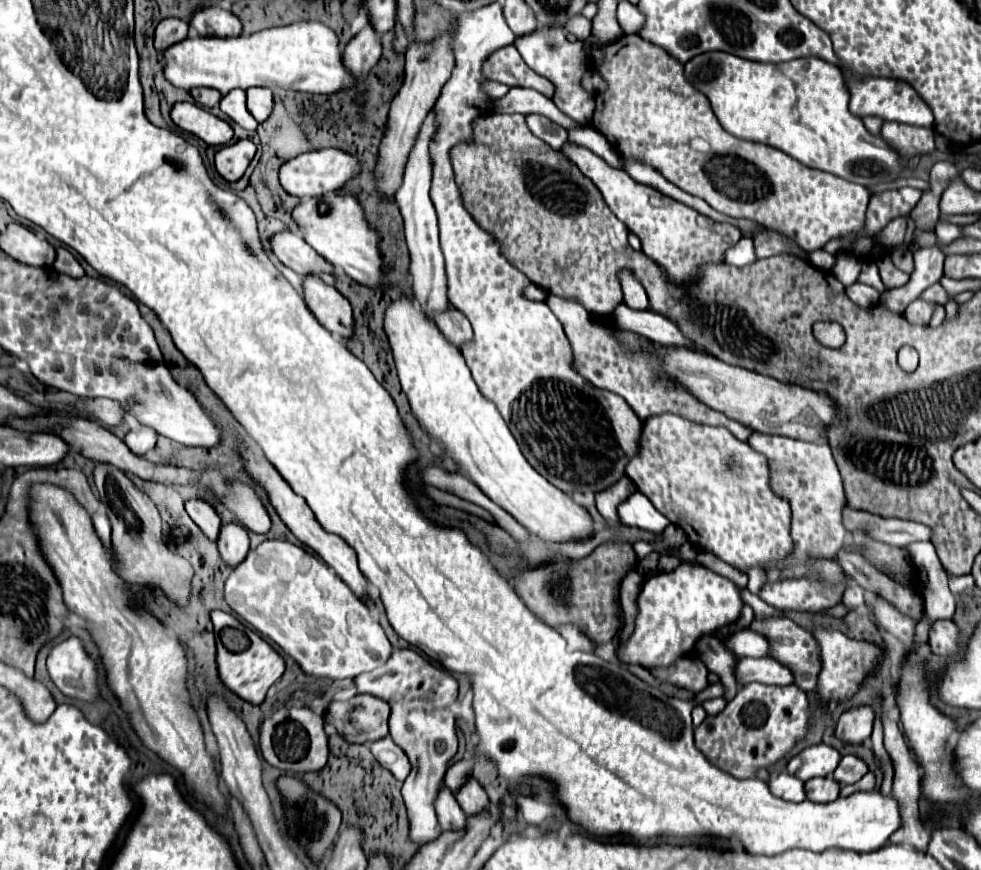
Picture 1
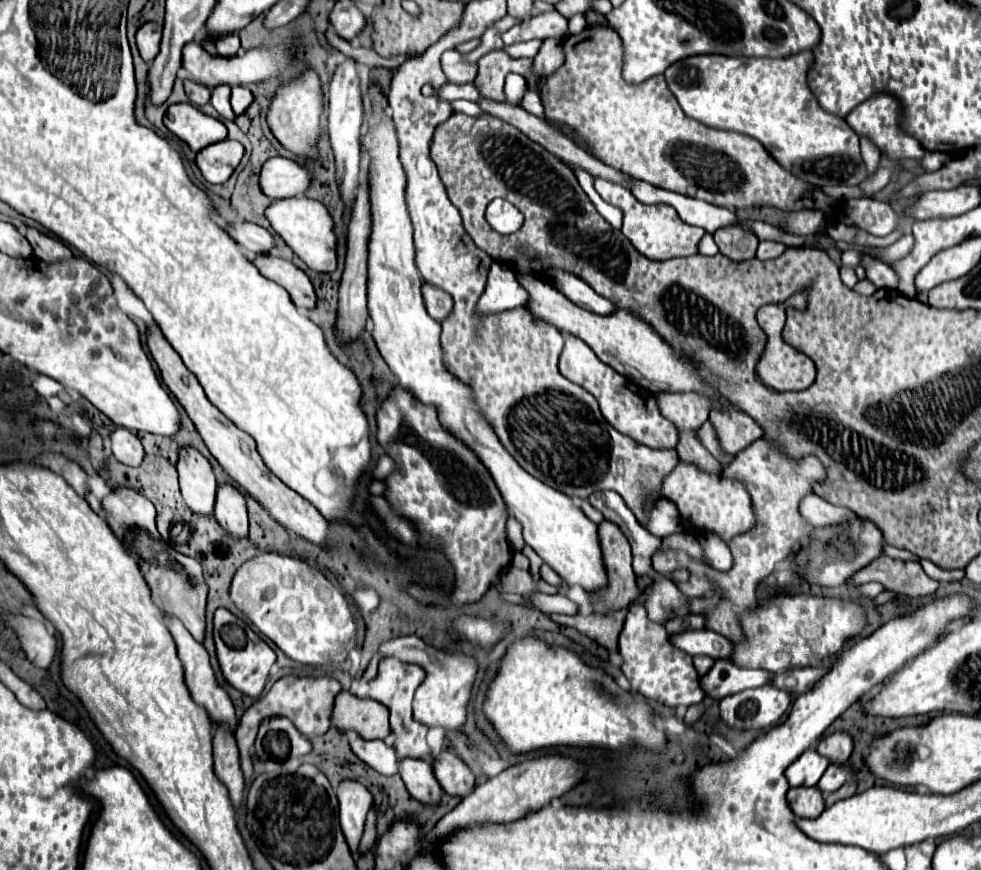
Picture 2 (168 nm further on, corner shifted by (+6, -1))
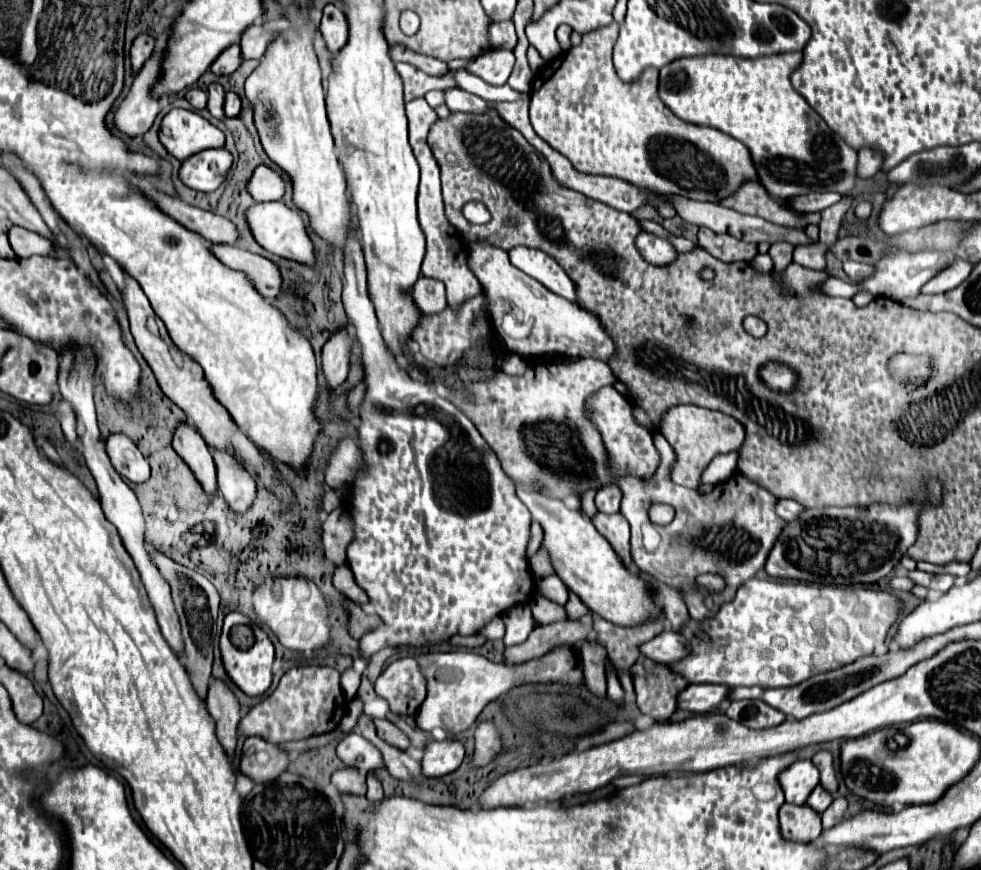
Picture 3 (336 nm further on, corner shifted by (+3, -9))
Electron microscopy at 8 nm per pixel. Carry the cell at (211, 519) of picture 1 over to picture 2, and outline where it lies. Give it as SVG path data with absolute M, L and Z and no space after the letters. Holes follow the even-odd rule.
M182 448L178 460L180 492L188 508L196 514L208 516L214 512L216 478L210 462L194 448Z

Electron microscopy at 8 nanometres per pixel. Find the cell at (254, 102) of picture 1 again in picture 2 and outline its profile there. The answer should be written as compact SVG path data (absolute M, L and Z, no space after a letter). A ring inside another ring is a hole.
M236 86L236 88L232 88L232 98L230 98L230 102L232 102L232 110L240 116L240 114L244 114L244 112L248 110L248 106L254 102L254 94L252 94L248 88L244 88L244 86Z

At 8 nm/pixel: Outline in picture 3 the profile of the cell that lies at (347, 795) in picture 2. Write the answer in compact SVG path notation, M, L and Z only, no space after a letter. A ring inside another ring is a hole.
M353 766L333 772L331 782L337 786L339 792L355 792L355 794L365 796L365 772Z

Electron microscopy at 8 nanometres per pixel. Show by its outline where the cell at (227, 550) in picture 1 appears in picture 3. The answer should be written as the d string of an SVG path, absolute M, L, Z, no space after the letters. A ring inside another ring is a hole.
M213 450L213 460L217 466L219 492L225 496L227 504L235 508L235 512L245 512L255 496L253 476L239 458L223 450Z

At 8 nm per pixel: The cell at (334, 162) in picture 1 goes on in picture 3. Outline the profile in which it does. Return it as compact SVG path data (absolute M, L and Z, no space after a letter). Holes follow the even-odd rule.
M257 166L247 182L247 192L253 196L255 202L281 200L285 192L285 180L281 172L267 166Z

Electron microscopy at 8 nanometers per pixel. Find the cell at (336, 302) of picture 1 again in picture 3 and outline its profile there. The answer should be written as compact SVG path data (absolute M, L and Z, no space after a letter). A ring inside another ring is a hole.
M215 244L211 246L211 252L227 268L243 272L263 298L275 300L279 296L281 276L279 276L279 268L271 260L229 244Z

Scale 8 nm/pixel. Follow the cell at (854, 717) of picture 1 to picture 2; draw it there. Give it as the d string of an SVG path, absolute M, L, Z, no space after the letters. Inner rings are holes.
M844 730L822 738L818 746L818 752L822 756L828 756L830 762L836 762L836 764L844 764L850 758L852 750L854 750L854 740L850 732L844 732Z

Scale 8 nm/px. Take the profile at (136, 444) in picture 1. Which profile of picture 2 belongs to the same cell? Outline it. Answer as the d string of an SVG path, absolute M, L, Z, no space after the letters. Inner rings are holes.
M116 428L110 436L112 440L112 452L114 456L126 464L126 466L138 466L144 458L144 448L138 440L138 436L134 436L130 430L124 428Z

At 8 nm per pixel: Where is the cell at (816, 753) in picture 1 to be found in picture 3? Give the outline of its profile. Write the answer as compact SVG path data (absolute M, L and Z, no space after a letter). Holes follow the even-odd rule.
M795 760L789 768L779 772L779 786L787 804L805 804L811 790L819 784L819 770L811 760Z

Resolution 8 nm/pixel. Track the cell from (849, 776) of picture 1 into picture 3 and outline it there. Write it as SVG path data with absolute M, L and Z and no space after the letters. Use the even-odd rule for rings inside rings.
M817 786L817 788L809 794L809 798L807 798L805 804L811 806L815 812L821 814L821 812L831 804L831 802L833 802L833 796L831 796L829 792L825 792L821 786Z

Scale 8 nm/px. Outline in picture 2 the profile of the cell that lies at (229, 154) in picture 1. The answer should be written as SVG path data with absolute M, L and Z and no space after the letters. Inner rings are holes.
M236 140L216 142L196 154L196 164L210 184L224 184L244 156L244 146Z

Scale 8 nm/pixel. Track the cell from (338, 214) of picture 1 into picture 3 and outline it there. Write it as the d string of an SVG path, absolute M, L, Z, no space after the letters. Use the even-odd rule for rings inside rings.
M281 200L279 202L255 202L245 212L245 220L249 224L249 230L255 238L255 242L261 244L265 250L269 250L281 258L289 258L289 260L299 260L299 262L315 260L313 244L307 238L305 224L303 224L303 218L297 208L287 208Z

